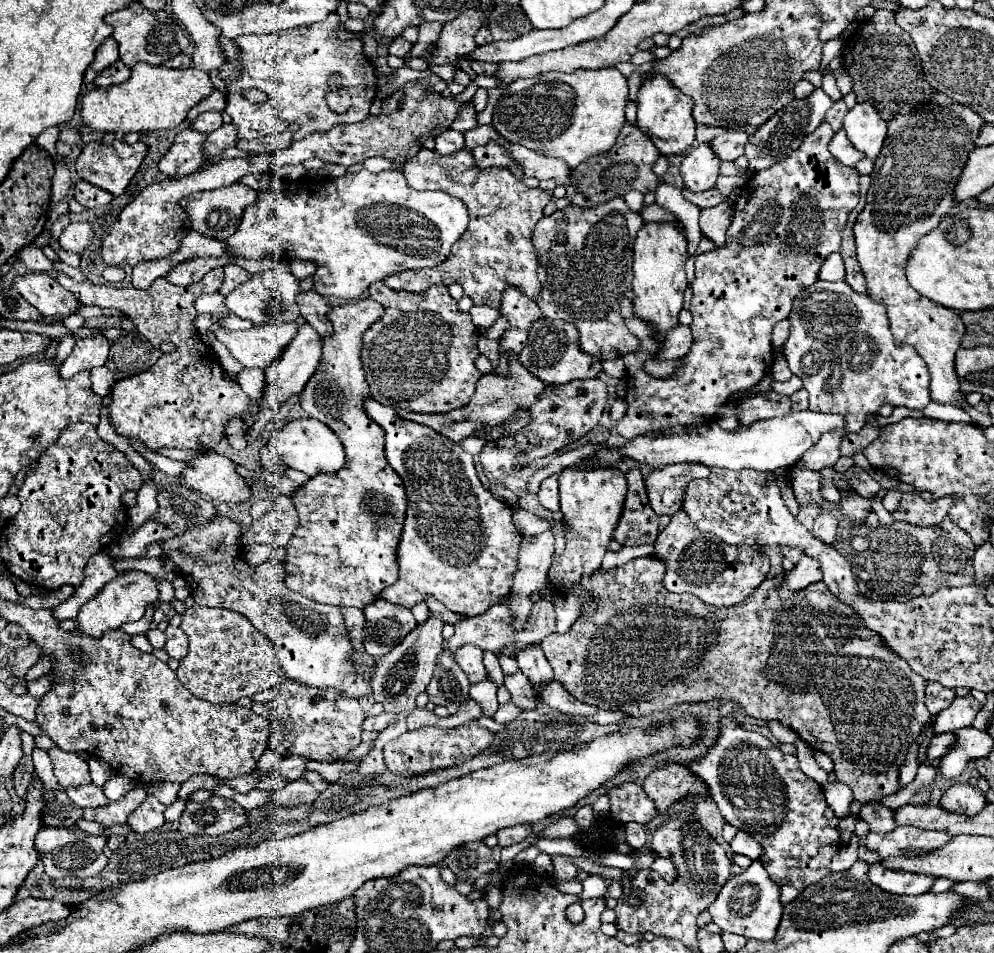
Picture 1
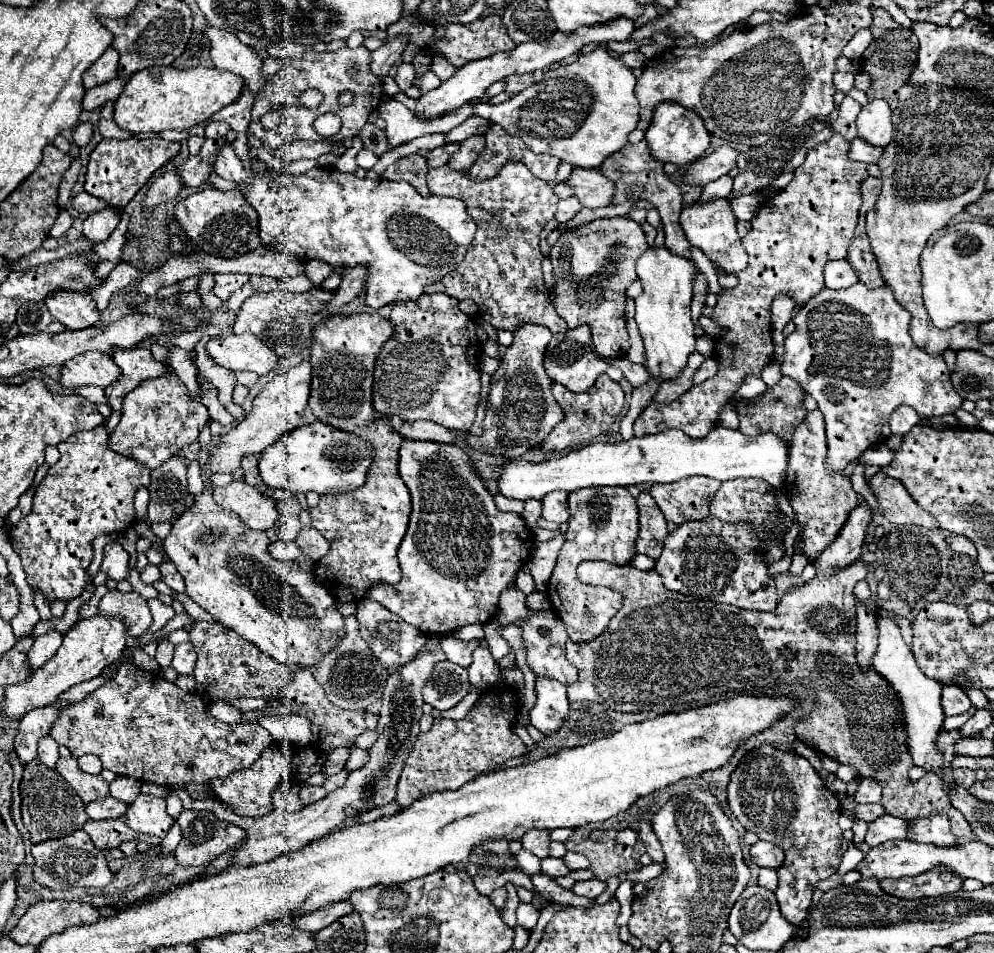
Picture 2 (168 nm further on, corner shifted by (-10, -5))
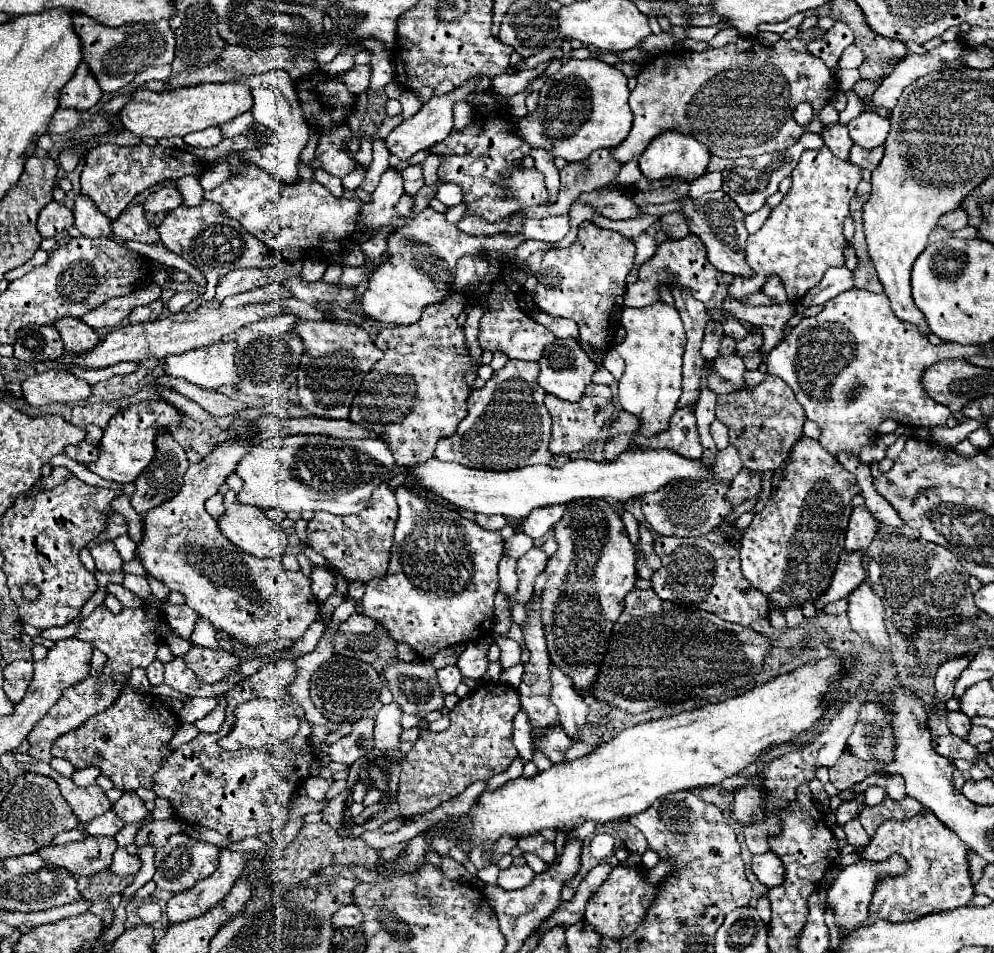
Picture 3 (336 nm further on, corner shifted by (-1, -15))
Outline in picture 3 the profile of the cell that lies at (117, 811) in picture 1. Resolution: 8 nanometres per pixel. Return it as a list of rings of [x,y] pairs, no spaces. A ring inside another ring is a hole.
[[[85,835],[85,839],[81,841],[57,845],[57,847],[43,847],[39,849],[39,853],[57,867],[65,867],[73,875],[81,877],[81,875],[93,875],[105,871],[111,865],[111,857],[115,849],[117,843],[111,837]]]

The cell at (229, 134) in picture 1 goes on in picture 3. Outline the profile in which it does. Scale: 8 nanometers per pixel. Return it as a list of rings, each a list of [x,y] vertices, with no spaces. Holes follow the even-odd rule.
[[[165,185],[159,191],[151,193],[145,201],[143,207],[149,213],[161,213],[161,211],[171,211],[183,203],[183,197],[175,185]]]

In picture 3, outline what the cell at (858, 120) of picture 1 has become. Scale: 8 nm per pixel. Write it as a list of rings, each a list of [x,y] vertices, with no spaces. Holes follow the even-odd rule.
[[[861,113],[849,125],[849,135],[855,145],[863,149],[875,149],[885,143],[889,133],[889,119],[877,113]]]

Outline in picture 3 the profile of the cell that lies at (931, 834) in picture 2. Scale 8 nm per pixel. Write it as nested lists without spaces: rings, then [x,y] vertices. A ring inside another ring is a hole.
[[[929,809],[921,815],[907,821],[885,821],[871,843],[865,847],[861,858],[869,861],[884,861],[893,854],[901,855],[908,863],[909,873],[897,879],[883,879],[873,893],[869,905],[869,921],[885,919],[885,921],[913,921],[933,911],[957,909],[969,903],[973,895],[969,865],[965,859],[967,845],[945,827]],[[953,847],[953,853],[949,851]]]

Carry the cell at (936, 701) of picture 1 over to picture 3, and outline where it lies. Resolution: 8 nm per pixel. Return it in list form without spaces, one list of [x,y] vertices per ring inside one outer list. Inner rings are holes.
[[[945,711],[945,721],[947,721],[947,727],[951,729],[951,733],[959,739],[965,739],[967,737],[967,731],[971,729],[971,721],[965,713],[961,711]]]

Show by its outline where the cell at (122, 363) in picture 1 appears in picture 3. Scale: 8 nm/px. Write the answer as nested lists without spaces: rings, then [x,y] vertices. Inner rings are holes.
[[[169,375],[159,377],[159,385],[165,385],[169,389],[175,389],[177,393],[193,399],[197,405],[201,405],[211,415],[233,415],[237,411],[248,409],[246,404],[227,397],[221,391],[205,391],[205,389],[193,387],[191,383],[185,383],[183,379],[173,379]]]

